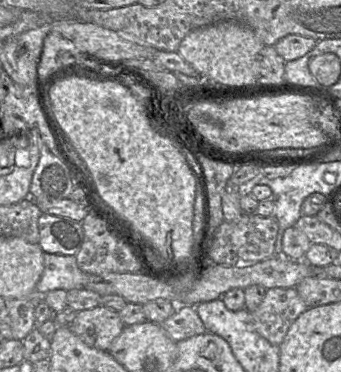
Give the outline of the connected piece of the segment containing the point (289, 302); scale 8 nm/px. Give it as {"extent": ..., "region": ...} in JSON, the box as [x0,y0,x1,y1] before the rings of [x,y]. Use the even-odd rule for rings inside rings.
{"extent":[251,288,307,346],"region":[[[271,288],[251,315],[257,332],[279,346],[292,323],[307,309],[295,288]]]}

